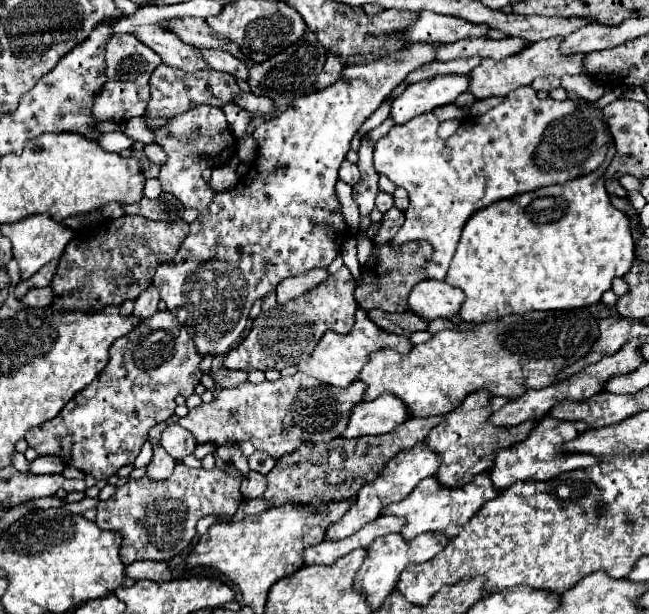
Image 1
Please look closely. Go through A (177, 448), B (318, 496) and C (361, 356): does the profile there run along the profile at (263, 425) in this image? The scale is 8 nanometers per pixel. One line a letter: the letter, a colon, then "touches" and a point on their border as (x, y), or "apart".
A: touches (180, 426)
B: touches (311, 442)
C: touches (325, 382)

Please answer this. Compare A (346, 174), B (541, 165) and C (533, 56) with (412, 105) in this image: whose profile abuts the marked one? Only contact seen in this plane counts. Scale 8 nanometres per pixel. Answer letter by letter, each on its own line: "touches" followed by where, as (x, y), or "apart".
A: apart
B: touches (413, 118)
C: touches (468, 82)

